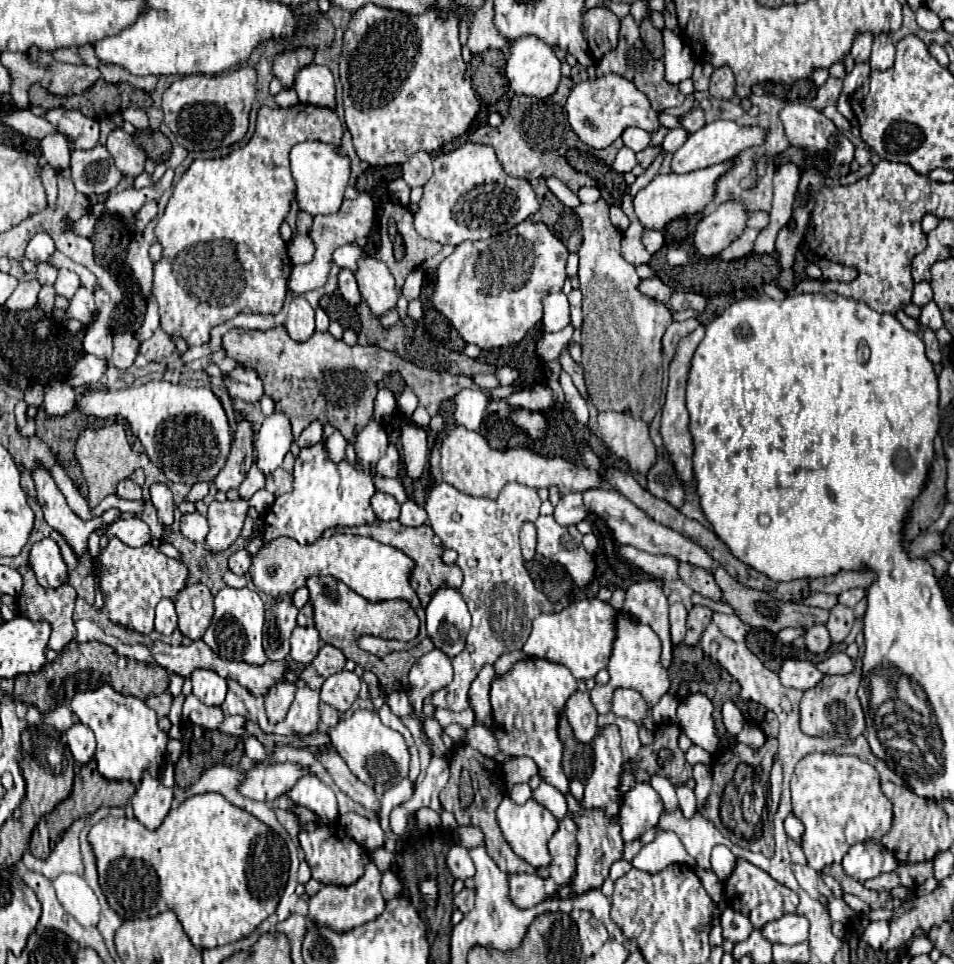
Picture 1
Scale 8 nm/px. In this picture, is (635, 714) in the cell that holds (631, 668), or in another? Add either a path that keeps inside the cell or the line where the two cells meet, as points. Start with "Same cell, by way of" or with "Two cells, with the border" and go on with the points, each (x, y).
Two cells, with the border (611, 712), (611, 700), (613, 692), (616, 692), (617, 688), (632, 688), (640, 692), (650, 710)

